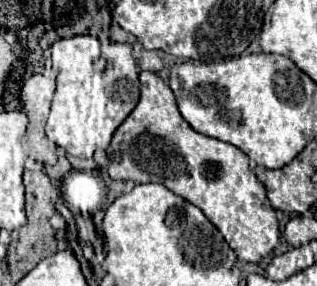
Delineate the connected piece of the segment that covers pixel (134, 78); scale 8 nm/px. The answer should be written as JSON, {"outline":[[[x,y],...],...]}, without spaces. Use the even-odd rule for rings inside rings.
{"outline":[[[74,36],[52,44],[52,68],[56,70],[56,92],[52,110],[46,124],[46,136],[68,154],[76,158],[92,158],[96,148],[106,148],[116,128],[128,118],[140,100],[138,66],[132,56],[130,44],[110,44],[106,48],[107,59],[101,57],[100,41],[94,36]]]}

